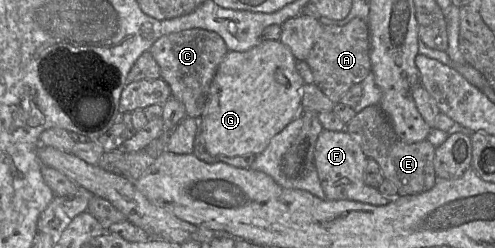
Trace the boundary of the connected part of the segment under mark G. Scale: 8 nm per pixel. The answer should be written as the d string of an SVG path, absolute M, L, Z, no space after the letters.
M262 40L243 52L228 50L216 70L206 104L198 119L204 147L210 155L258 155L276 134L299 115L304 81L296 69L296 61L290 49L280 40Z

